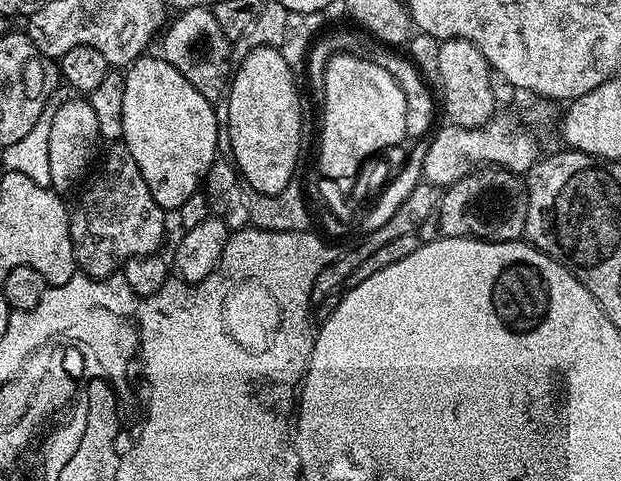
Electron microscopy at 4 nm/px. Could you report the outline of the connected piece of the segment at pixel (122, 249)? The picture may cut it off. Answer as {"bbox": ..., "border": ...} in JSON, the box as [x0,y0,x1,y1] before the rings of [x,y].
{"bbox":[68,141,165,279],"border":[[[120,141],[113,142],[109,147],[112,148],[104,159],[104,168],[97,173],[96,180],[89,185],[88,192],[80,199],[80,204],[71,208],[68,220],[76,266],[92,279],[108,279],[132,259],[155,256],[164,243],[165,208],[160,207],[158,201],[154,201],[142,177],[142,169],[138,169],[138,161],[130,157],[130,149]]]}

